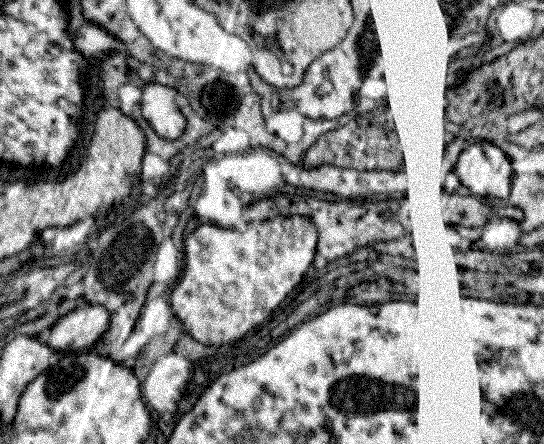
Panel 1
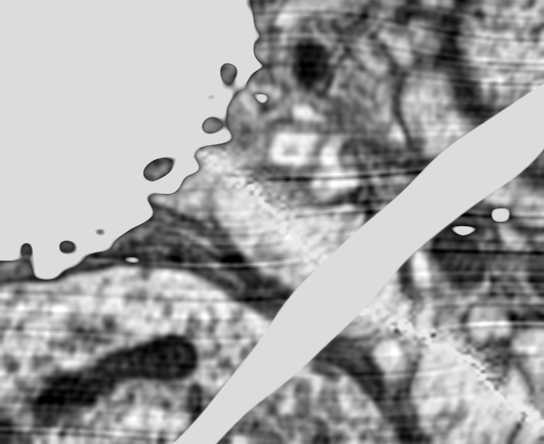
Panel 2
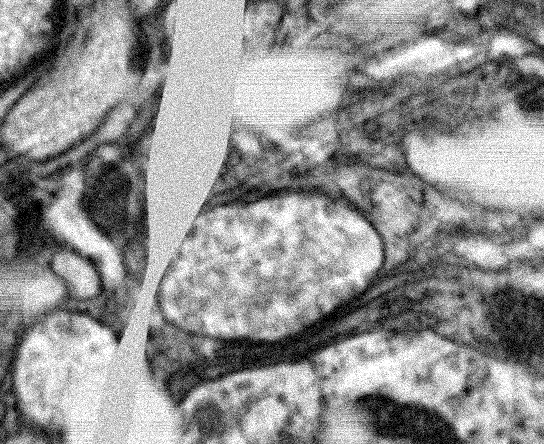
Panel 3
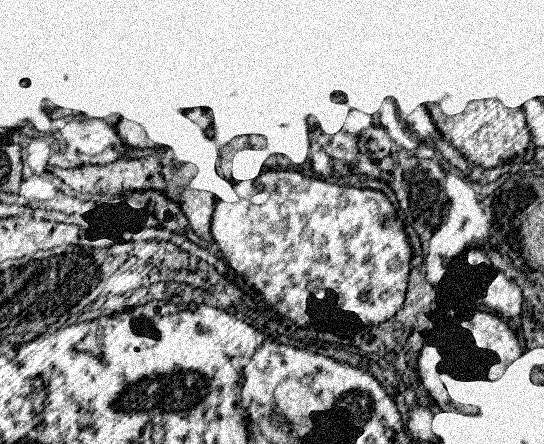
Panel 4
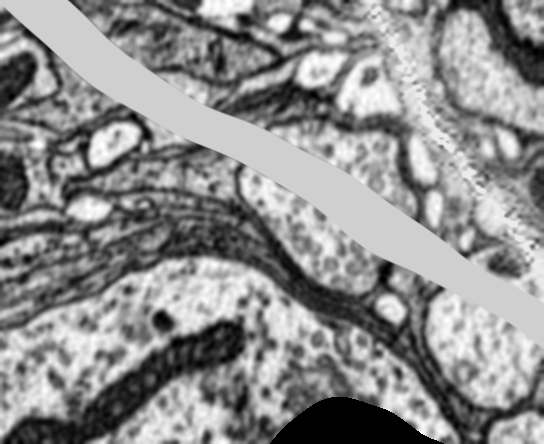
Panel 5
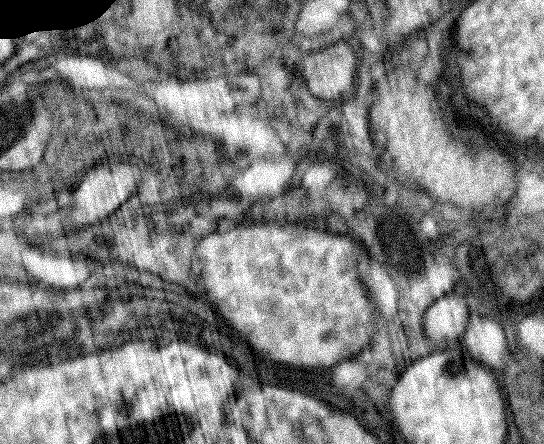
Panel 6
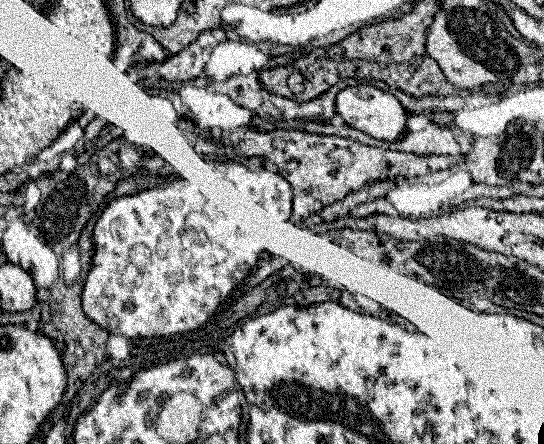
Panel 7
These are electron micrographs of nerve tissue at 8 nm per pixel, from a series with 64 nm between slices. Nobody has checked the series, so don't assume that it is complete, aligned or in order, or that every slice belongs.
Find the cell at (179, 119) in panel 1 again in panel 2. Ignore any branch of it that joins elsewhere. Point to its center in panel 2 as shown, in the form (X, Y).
(370, 54)

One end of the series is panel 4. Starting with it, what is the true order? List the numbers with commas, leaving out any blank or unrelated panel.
4, 3, 7, 6, 5, 2, 1

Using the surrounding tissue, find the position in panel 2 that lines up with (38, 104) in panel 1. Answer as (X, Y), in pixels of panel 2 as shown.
(505, 74)

